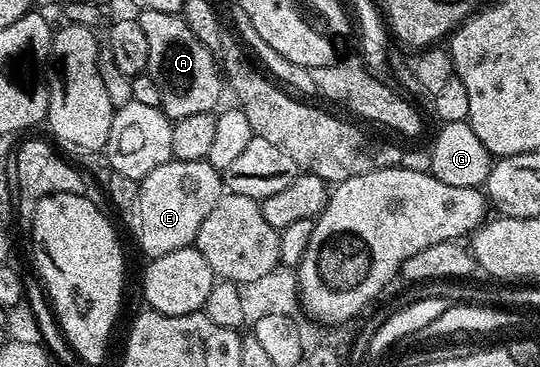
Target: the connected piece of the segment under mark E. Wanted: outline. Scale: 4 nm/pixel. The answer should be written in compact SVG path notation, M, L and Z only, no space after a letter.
M171 160L156 171L148 171L138 182L141 206L141 228L136 234L138 245L153 259L194 245L200 223L208 219L212 207L224 192L224 177L210 162Z

